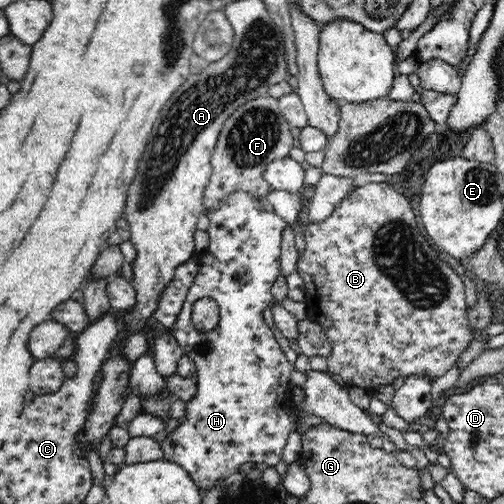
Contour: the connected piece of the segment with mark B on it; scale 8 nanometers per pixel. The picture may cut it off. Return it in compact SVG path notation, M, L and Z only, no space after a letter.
M371 181L350 191L324 222L320 222L320 224L308 223L305 228L306 252L303 257L300 257L297 272L305 283L308 319L322 326L327 342L331 346L327 356L328 371L332 375L339 376L345 385L353 384L356 387L375 391L380 385L400 382L403 378L410 376L426 374L431 378L440 378L458 361L460 353L470 345L472 328L468 320L465 284L444 260L440 260L439 254L430 247L426 238L420 233L414 218L416 215L410 207L410 202L406 200L406 196L397 192L390 183Z

